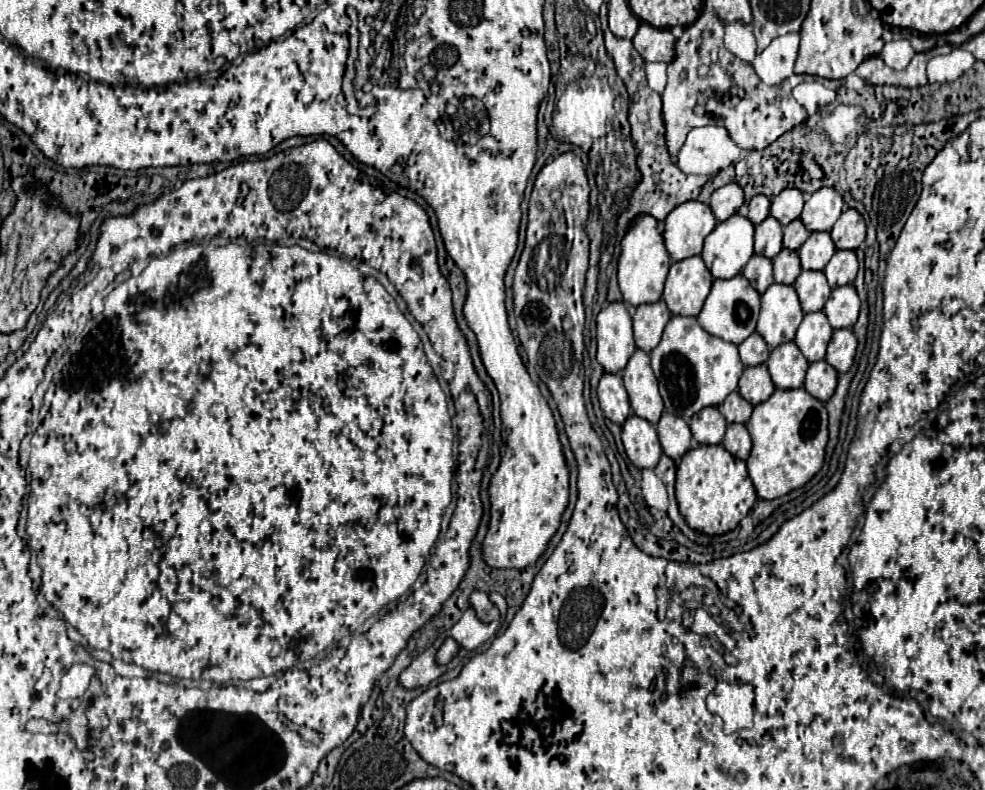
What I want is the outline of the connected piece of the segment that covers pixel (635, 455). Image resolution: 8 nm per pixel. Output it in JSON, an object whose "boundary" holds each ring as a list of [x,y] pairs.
{"boundary":[[[636,414],[622,424],[622,444],[628,458],[638,468],[654,468],[662,456],[656,426]]]}

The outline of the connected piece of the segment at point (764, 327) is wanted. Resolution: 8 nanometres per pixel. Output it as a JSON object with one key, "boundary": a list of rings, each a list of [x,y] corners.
{"boundary":[[[772,284],[762,294],[762,308],[758,318],[756,332],[768,342],[770,348],[776,348],[784,342],[794,340],[796,328],[800,326],[804,312],[800,300],[796,298],[794,286]]]}

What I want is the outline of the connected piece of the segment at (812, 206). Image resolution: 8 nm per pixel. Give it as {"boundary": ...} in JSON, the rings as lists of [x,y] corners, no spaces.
{"boundary":[[[820,188],[806,200],[800,218],[810,232],[830,232],[842,210],[842,194],[834,188]]]}

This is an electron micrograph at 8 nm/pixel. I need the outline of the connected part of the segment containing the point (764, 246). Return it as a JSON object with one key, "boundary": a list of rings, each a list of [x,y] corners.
{"boundary":[[[768,216],[760,226],[756,226],[754,234],[754,252],[774,258],[782,250],[782,224],[776,218]]]}

